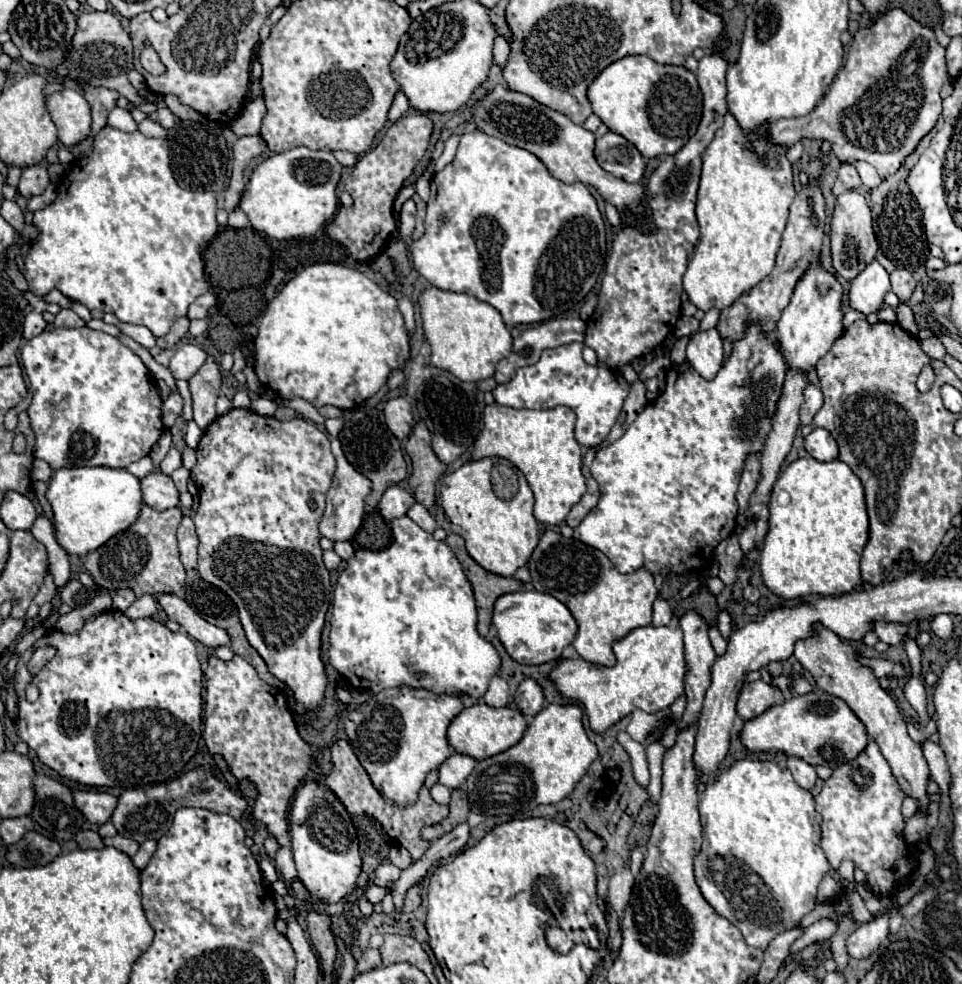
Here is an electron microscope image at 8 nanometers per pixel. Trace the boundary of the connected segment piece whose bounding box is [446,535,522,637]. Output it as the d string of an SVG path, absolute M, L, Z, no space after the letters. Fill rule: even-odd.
M448 535L446 545L450 545L454 555L462 563L462 569L464 569L468 581L472 583L474 597L476 597L476 607L478 607L478 633L480 633L480 637L484 637L488 633L488 629L490 629L490 623L492 623L494 601L504 593L520 591L522 583L516 581L516 579L506 579L506 577L498 577L494 573L484 571L466 553L466 547L464 547L464 541L462 541L460 535Z

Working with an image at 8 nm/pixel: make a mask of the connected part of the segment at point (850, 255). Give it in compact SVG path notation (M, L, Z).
M850 189L838 195L830 227L832 227L830 231L832 265L836 269L836 275L846 281L852 281L870 261L874 261L874 255L878 251L878 243L876 243L876 235L872 227L872 215L870 215L870 207L864 195L858 193L856 189Z

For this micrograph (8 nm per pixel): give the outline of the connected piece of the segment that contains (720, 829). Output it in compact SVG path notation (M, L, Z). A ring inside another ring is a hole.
M736 761L706 787L698 801L702 823L702 851L694 859L694 877L704 899L718 915L740 929L744 941L766 949L782 931L792 929L814 909L816 887L832 869L820 847L822 815L816 811L810 791L796 785L792 773L772 761Z

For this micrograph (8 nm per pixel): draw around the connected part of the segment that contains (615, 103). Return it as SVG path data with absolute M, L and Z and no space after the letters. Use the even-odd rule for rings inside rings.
M630 55L608 65L590 83L588 101L592 105L592 111L602 119L602 123L610 131L626 137L642 153L642 157L648 157L648 159L676 153L696 133L696 127L702 117L702 93L700 93L696 75L684 67L660 65L646 55Z

